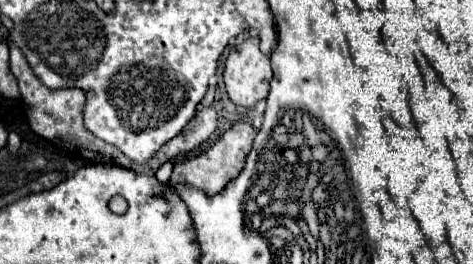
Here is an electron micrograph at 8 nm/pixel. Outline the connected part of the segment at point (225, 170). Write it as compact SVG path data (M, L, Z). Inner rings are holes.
M236 122L228 132L224 132L220 136L220 140L216 144L210 146L210 150L204 150L202 156L190 158L190 160L186 160L182 164L174 164L170 186L190 184L190 186L206 192L206 196L214 196L214 194L222 192L226 188L226 184L242 172L242 168L246 164L246 156L250 154L250 148L252 148L252 142L254 142L256 134L258 134L258 130L252 124Z

